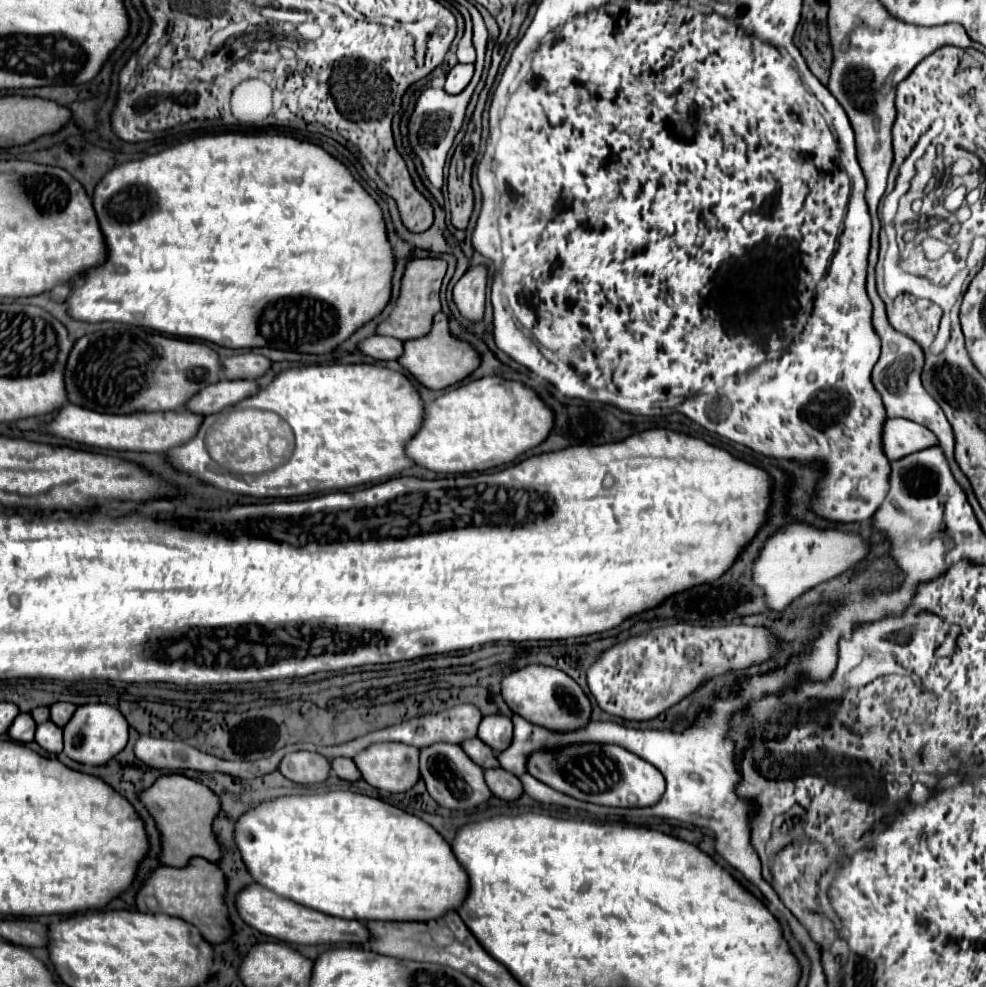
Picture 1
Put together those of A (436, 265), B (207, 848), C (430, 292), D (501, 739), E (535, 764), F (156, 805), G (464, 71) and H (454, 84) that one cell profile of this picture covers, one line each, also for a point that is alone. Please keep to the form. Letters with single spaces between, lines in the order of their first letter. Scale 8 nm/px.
A C
B F
D
E
G H

